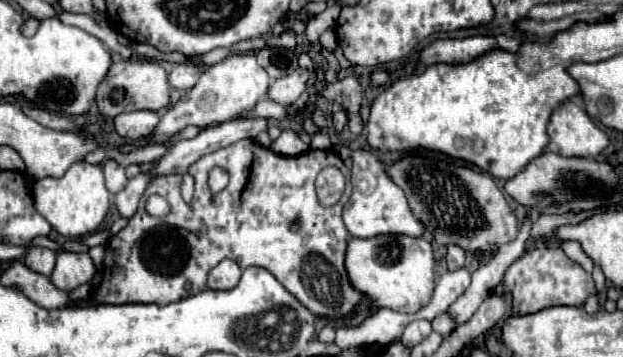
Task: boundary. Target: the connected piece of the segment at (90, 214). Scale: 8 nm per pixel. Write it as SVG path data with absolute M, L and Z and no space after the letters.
M86 161L74 163L64 177L54 179L46 177L36 181L34 185L34 203L40 215L64 237L84 237L88 233L94 233L98 225L104 221L108 209L110 209L110 193L104 185L104 175L100 165L90 165Z

